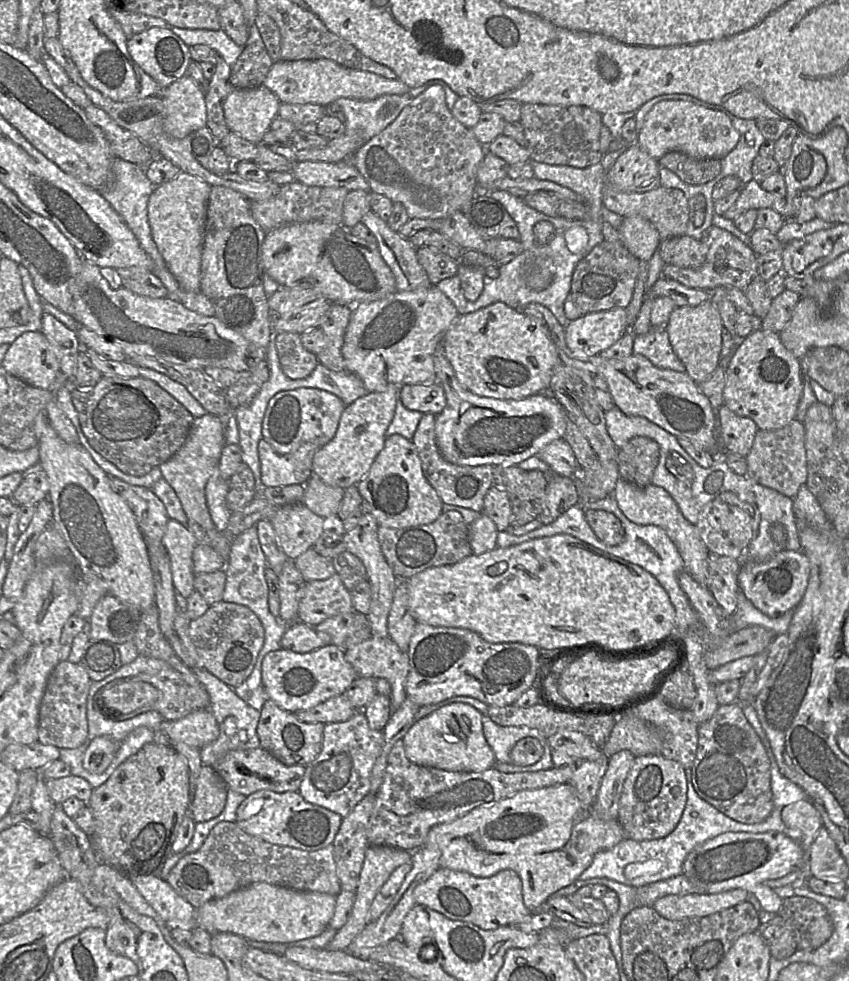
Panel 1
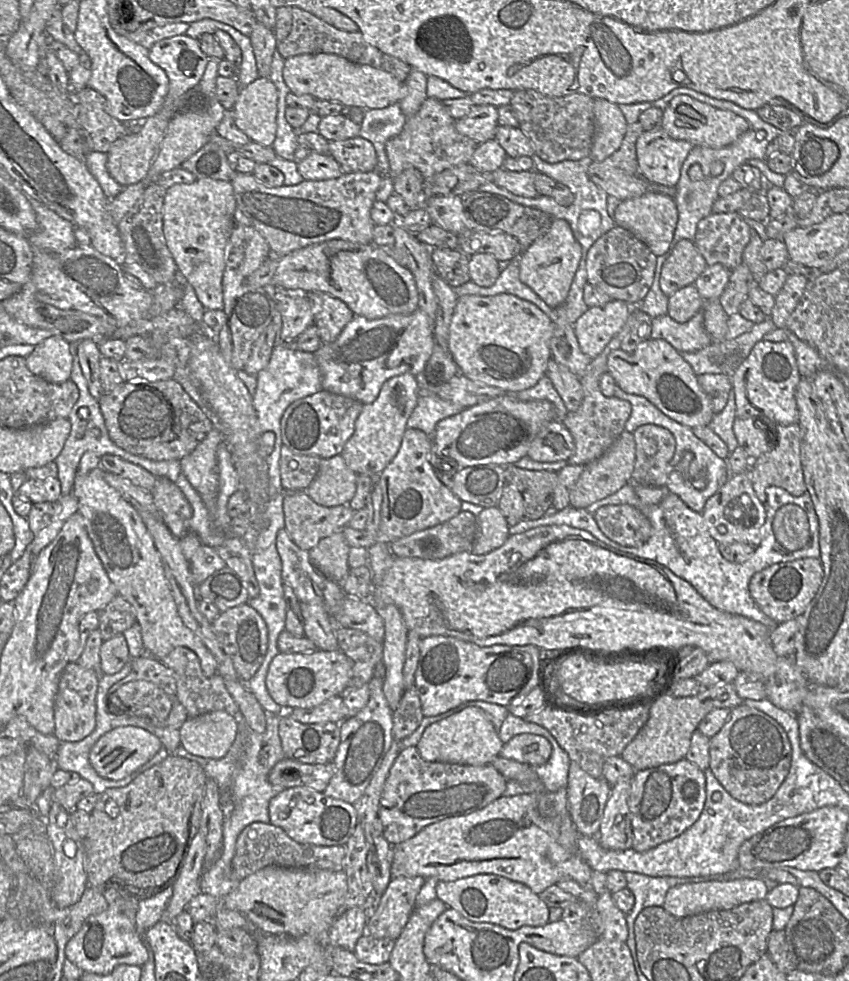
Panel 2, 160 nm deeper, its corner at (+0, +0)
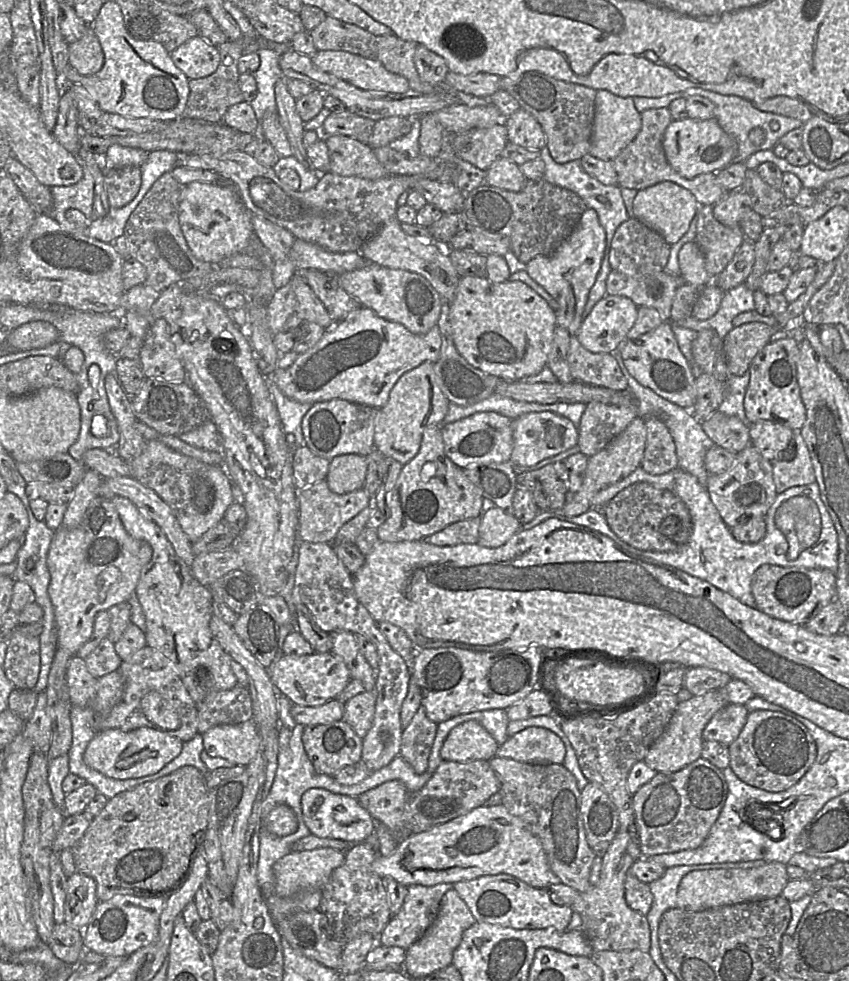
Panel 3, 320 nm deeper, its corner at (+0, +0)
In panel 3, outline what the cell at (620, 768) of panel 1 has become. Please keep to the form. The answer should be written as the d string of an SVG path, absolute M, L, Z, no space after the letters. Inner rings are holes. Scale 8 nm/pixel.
M634 824L634 832L630 833L628 831L618 831L613 841L611 842L607 852L602 857L602 873L599 883L596 886L592 886L590 890L584 893L580 893L577 902L572 906L574 912L580 915L582 919L581 930L585 934L592 948L596 951L631 951L631 950L640 950L642 952L649 952L651 948L651 929L647 917L642 915L641 913L634 911L631 909L626 900L625 900L625 881L628 873L630 872L630 868L632 865L642 858L642 854L639 847L639 842L637 839L637 833L635 832L635 824Z

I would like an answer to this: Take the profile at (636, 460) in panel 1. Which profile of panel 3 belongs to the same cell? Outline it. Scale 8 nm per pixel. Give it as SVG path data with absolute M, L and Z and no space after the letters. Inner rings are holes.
M657 417L642 418L645 419L647 440L640 466L652 475L678 467L676 445L667 426Z

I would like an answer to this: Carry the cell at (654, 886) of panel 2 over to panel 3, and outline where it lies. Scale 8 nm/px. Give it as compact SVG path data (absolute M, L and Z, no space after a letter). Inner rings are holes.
M755 861L684 865L668 868L660 879L649 883L649 888L653 894L653 904L646 917L651 932L658 932L659 922L663 913L676 907L678 887L684 876L699 869L729 868L729 865L741 865L753 862Z

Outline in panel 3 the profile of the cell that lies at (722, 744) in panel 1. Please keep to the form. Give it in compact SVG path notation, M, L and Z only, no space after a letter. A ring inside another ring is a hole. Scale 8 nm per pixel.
M770 710L750 711L737 739L729 746L729 767L746 784L781 792L797 783L817 757L817 747L807 728L794 718Z

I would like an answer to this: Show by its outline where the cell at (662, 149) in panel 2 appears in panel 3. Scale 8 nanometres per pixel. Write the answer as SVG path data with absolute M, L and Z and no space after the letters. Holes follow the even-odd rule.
M686 117L672 121L665 130L662 144L668 163L677 173L688 179L723 170L734 162L738 150L737 141L720 127L714 117L708 120Z

